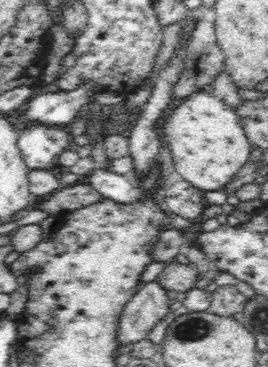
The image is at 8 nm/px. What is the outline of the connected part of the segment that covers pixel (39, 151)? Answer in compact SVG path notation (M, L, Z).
M33 123L18 132L18 147L30 170L51 170L69 141L70 134L53 124Z

